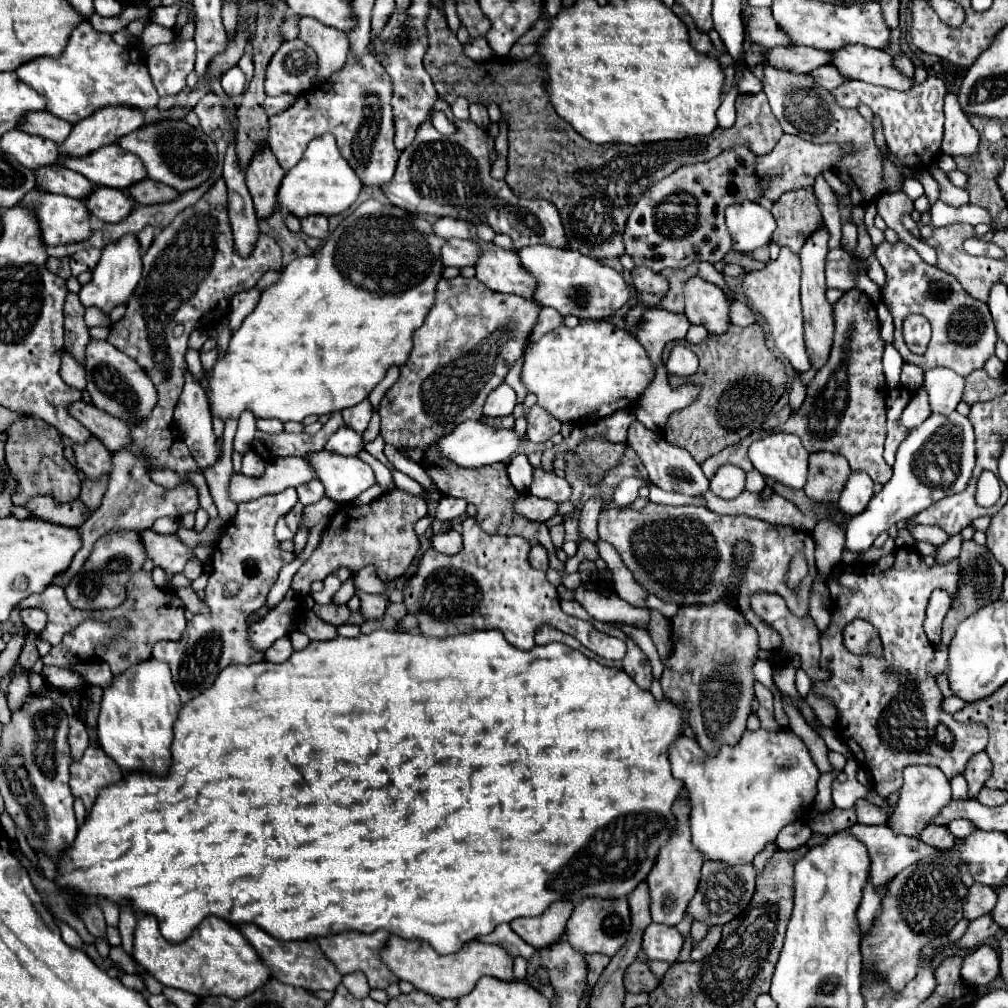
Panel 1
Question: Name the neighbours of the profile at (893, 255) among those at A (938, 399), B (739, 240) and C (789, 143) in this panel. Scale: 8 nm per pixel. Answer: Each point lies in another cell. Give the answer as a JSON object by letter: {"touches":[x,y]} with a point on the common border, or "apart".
{"A":{"touches":[946,367]},"B":"apart","C":"apart"}

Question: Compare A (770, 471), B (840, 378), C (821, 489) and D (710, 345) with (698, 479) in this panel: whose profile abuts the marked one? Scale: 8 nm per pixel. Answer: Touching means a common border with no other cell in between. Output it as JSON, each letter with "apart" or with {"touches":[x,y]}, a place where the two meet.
{"A":"apart","B":{"touches":[704,472]},"C":"apart","D":{"touches":[680,447]}}

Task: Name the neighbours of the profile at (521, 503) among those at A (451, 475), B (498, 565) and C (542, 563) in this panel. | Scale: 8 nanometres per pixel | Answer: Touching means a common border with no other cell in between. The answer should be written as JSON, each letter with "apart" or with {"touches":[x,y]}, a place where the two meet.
{"A":{"touches":[523,515]},"B":"apart","C":"apart"}

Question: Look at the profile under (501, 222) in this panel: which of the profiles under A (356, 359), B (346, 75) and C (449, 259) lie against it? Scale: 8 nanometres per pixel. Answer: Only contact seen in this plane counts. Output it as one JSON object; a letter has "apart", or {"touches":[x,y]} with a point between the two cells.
{"A":{"touches":[410,211]},"B":{"touches":[394,172]},"C":"apart"}

